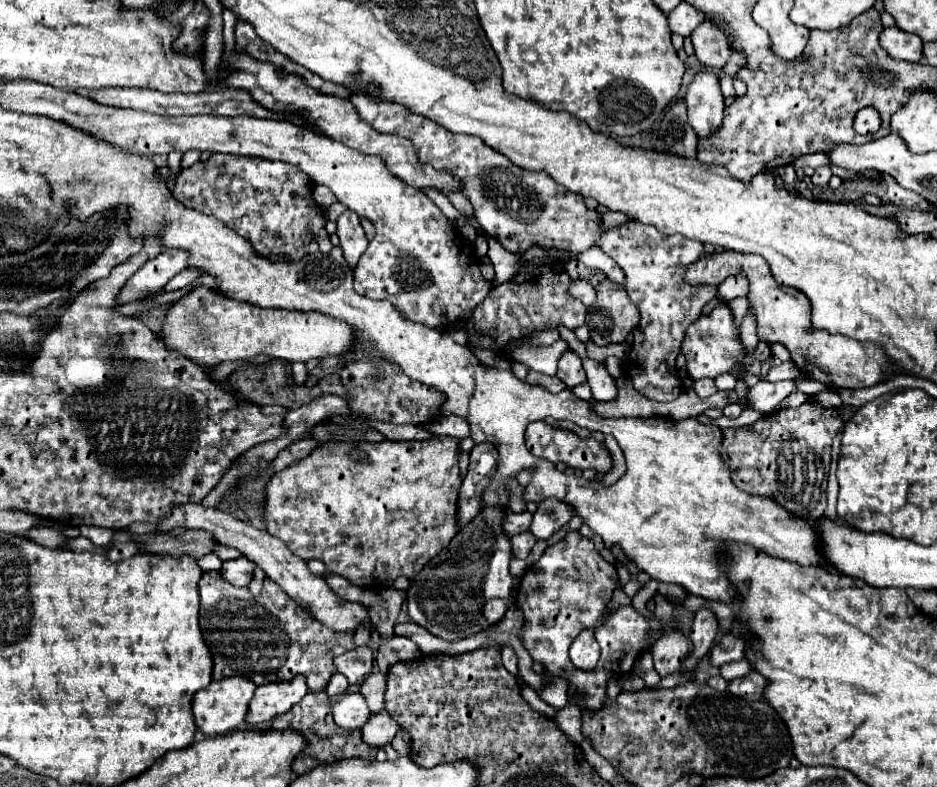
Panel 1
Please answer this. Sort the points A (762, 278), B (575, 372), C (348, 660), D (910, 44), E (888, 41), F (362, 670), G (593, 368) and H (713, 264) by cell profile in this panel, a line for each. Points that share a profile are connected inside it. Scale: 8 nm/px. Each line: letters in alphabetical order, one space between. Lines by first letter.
A H
B
C F
D E
G

